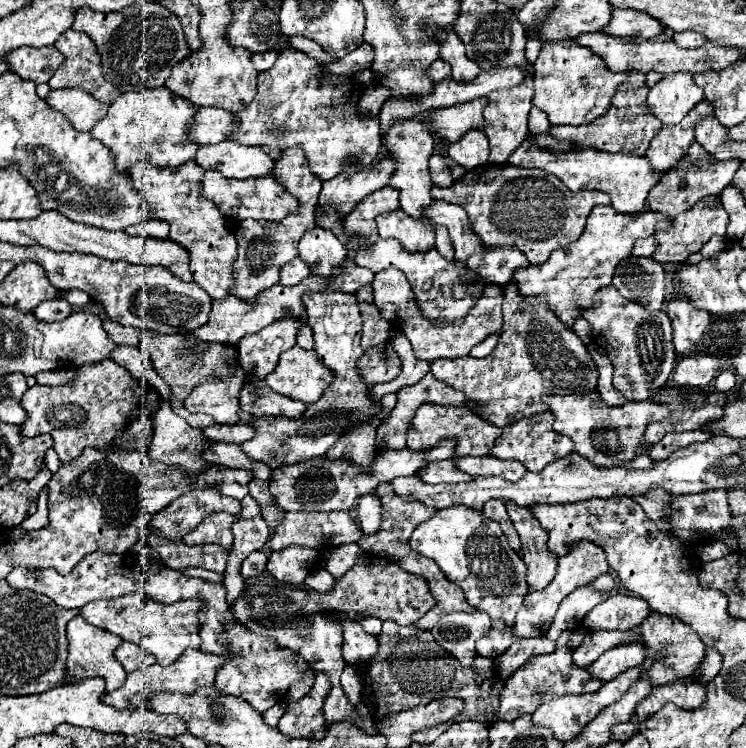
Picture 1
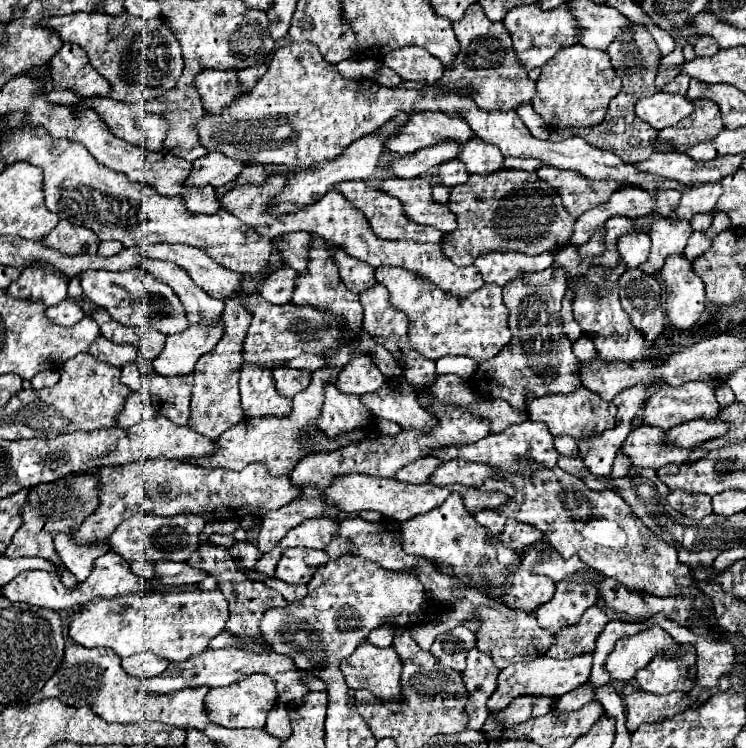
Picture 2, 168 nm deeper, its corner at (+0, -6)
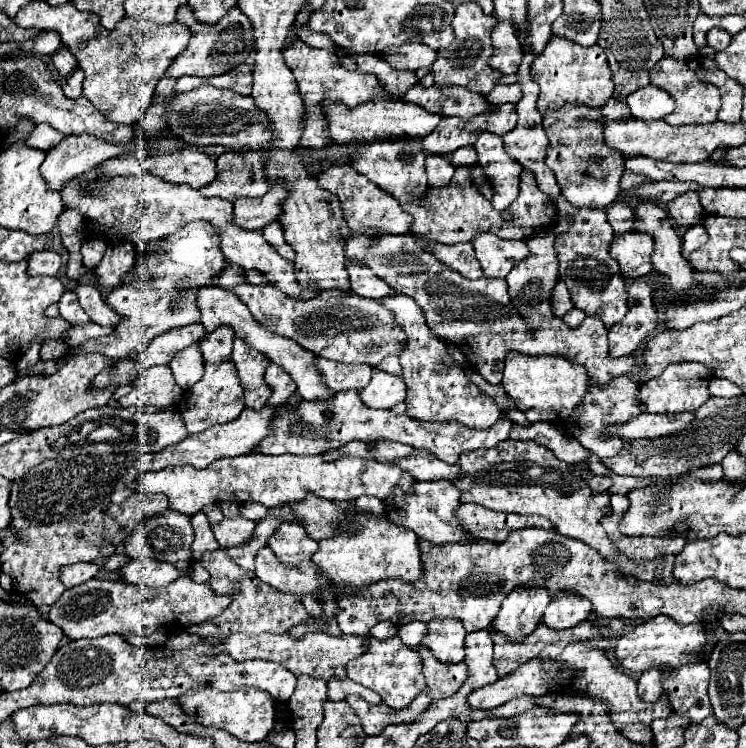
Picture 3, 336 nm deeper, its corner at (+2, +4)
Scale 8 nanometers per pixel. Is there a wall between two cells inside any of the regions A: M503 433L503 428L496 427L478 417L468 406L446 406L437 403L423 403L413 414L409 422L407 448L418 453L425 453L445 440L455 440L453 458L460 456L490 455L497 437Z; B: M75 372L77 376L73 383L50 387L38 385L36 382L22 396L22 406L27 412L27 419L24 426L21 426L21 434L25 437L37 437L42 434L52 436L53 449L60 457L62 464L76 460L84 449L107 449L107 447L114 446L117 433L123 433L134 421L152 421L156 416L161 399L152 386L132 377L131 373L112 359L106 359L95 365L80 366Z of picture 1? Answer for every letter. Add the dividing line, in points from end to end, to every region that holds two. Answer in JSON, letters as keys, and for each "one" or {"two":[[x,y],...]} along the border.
{"A":"one","B":"one"}

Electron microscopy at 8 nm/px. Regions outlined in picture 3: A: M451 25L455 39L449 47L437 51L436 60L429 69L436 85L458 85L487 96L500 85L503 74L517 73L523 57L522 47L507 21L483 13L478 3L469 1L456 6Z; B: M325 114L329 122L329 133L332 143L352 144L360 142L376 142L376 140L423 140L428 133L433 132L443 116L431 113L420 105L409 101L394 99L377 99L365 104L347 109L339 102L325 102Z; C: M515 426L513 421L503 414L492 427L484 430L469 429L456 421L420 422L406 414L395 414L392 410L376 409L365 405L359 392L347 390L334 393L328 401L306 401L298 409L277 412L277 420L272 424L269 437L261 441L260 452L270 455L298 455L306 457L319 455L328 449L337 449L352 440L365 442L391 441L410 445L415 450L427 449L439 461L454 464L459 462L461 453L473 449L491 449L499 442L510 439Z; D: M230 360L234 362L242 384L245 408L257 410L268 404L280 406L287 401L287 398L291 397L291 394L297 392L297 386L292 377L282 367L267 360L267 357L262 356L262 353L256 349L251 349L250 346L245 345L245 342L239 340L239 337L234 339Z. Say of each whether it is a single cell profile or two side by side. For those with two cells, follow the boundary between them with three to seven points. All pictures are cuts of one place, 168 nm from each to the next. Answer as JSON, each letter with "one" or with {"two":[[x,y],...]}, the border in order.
{"A":{"two":[[499,21],[490,35],[493,50],[488,63],[502,74]]},"B":"one","C":"one","D":{"two":[[271,362],[264,371],[265,382],[272,390],[267,401],[269,403]]}}

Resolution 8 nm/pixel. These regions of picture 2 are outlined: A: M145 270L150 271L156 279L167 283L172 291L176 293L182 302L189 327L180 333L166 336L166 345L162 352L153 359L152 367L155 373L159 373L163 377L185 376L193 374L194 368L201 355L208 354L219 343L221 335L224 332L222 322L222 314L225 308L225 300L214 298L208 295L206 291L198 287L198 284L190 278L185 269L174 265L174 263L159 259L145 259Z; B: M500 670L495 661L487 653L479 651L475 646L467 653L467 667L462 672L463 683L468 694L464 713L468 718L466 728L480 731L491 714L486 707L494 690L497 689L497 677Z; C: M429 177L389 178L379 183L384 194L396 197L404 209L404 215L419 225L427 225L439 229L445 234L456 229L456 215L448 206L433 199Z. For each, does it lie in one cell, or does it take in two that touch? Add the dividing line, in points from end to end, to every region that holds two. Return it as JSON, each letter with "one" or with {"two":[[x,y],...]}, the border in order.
{"A":{"two":[[221,321],[218,320],[212,324],[190,324]]},"B":"one","C":"one"}

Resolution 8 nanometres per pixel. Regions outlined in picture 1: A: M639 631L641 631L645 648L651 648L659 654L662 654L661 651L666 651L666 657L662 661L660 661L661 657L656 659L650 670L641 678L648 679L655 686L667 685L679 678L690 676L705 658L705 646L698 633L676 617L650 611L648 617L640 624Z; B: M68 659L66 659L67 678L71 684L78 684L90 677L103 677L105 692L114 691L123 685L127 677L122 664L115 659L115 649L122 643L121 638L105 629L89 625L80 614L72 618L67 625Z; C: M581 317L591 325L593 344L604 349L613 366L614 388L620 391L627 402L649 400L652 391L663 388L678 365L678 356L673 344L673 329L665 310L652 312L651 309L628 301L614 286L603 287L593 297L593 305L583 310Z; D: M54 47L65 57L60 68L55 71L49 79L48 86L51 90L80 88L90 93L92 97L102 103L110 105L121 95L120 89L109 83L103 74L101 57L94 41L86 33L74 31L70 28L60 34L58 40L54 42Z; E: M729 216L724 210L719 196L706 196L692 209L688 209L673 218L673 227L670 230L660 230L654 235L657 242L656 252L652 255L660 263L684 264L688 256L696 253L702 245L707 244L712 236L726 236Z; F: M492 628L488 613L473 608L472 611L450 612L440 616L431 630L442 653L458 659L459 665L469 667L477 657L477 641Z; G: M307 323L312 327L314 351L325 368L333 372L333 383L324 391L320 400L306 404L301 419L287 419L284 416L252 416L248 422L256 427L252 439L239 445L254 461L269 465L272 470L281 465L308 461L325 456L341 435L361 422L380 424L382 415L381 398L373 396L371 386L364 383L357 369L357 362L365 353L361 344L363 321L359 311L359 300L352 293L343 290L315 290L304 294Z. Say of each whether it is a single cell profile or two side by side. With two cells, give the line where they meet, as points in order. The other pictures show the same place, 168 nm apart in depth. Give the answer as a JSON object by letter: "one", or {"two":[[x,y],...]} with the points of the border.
{"A":"one","B":"one","C":"one","D":"one","E":"one","F":"one","G":"one"}

